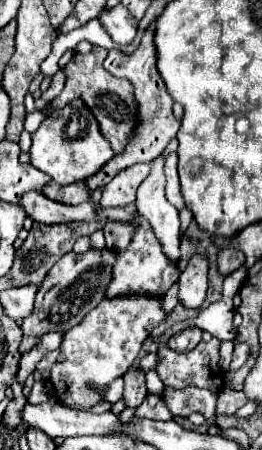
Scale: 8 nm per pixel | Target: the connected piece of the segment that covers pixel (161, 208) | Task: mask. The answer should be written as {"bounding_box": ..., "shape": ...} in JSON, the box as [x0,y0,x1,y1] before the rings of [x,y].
{"bounding_box":[135,155,179,259],"shape":[[[159,155],[151,161],[151,171],[145,181],[137,189],[135,207],[137,211],[149,219],[157,239],[165,243],[165,255],[169,259],[179,259],[179,215],[177,209],[165,199],[165,175],[163,175],[165,157]]]}

